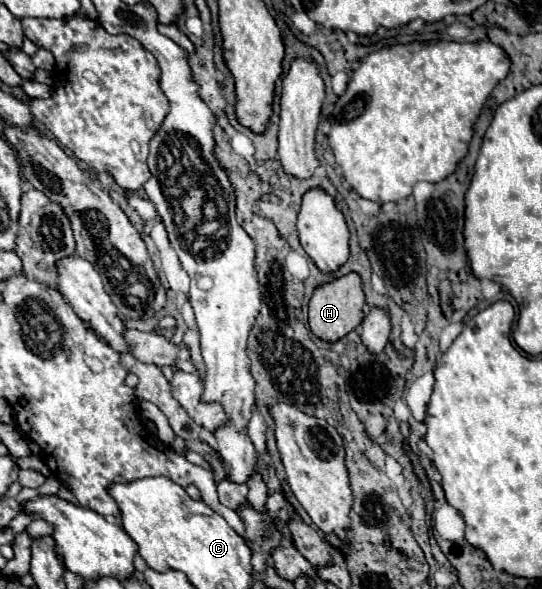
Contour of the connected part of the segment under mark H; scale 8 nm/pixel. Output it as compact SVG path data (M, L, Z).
M351 272L335 282L319 286L313 292L309 300L309 328L317 338L327 340L327 342L337 342L361 324L365 316L363 306L365 306L365 294L361 290L361 278L359 274Z

